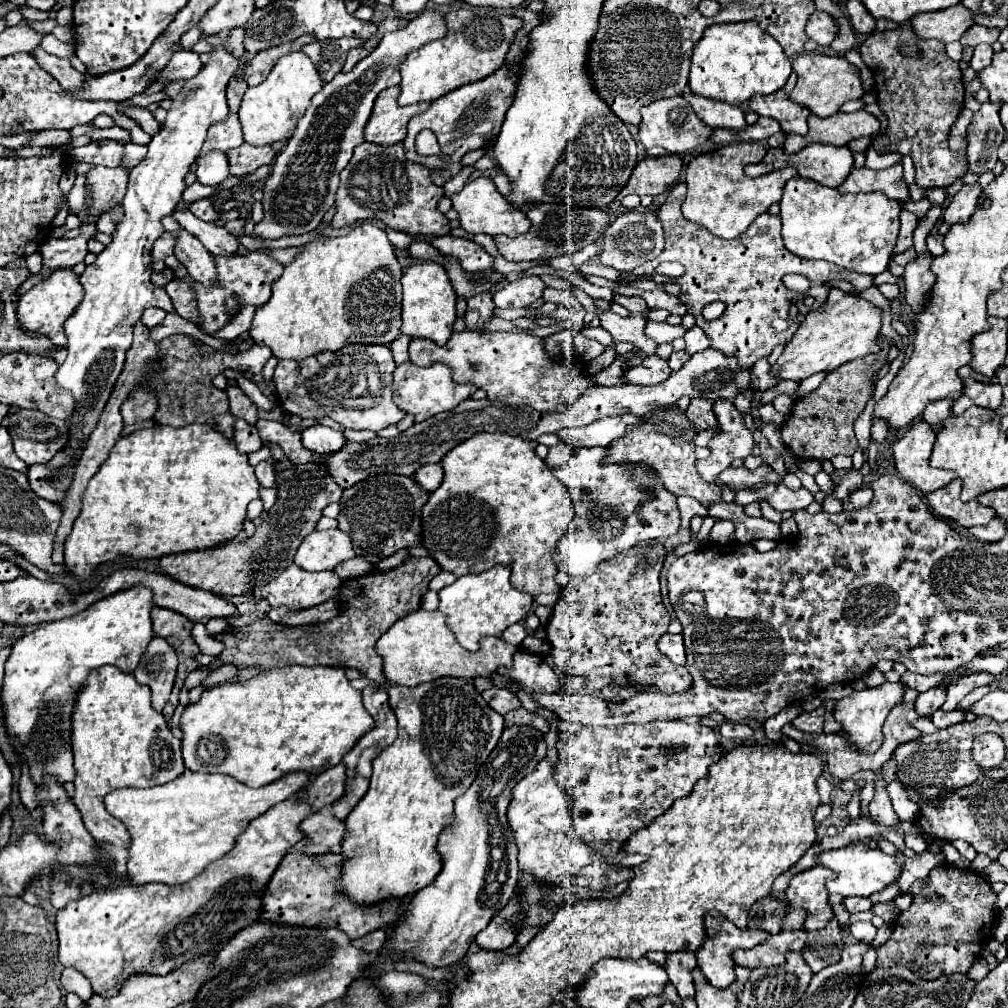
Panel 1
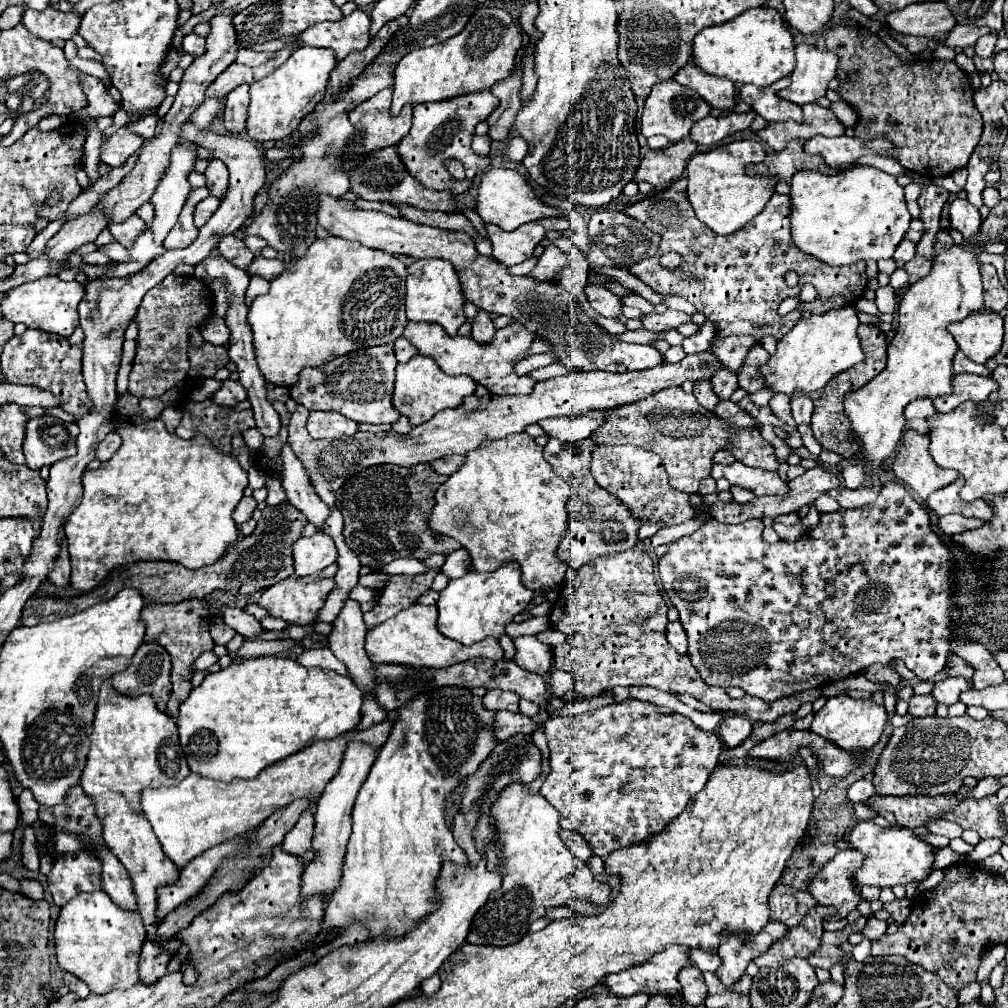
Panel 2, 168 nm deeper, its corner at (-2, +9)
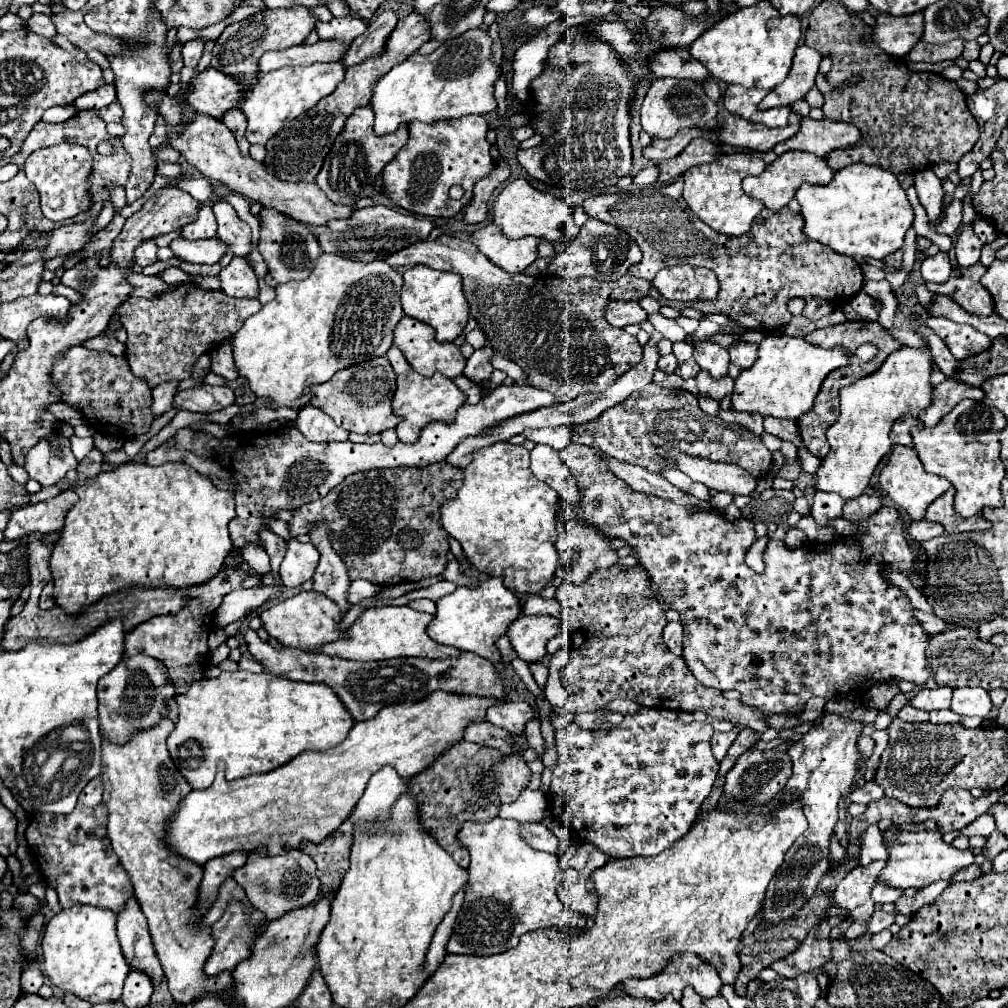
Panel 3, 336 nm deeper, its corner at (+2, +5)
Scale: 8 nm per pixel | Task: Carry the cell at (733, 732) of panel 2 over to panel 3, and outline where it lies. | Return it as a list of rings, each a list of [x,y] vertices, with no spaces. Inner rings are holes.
[[[734,726],[730,732],[714,732],[714,736],[712,736],[712,752],[714,752],[718,762],[726,756],[726,752],[728,752],[730,744],[736,740],[738,732],[740,732],[740,726]]]

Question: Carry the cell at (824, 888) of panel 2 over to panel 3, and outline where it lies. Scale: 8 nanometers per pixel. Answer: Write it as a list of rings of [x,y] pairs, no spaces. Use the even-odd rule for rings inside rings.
[[[876,860],[868,866],[852,868],[842,880],[840,886],[832,894],[834,906],[848,912],[848,918],[856,924],[866,924],[874,912],[874,900],[870,898],[870,890],[876,884],[876,876],[884,868],[884,862]]]

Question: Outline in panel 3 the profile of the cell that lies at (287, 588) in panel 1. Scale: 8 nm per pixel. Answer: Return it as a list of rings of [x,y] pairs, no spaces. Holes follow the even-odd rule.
[[[300,592],[292,598],[286,600],[278,600],[276,604],[272,604],[270,608],[262,610],[260,614],[262,626],[264,630],[276,638],[280,644],[284,646],[292,646],[292,648],[306,648],[306,650],[316,650],[316,646],[322,646],[326,642],[338,640],[348,636],[346,632],[338,632],[336,626],[342,620],[340,616],[340,608],[332,602],[326,600],[326,596],[322,592]]]

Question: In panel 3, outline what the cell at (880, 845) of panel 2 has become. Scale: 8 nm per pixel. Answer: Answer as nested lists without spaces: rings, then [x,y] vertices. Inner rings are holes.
[[[930,820],[916,824],[916,830],[892,826],[882,832],[882,838],[888,850],[888,862],[876,880],[890,888],[924,888],[936,880],[950,880],[954,872],[974,862],[974,854],[970,850],[956,850],[954,846],[946,844],[942,834],[936,830],[936,824]]]

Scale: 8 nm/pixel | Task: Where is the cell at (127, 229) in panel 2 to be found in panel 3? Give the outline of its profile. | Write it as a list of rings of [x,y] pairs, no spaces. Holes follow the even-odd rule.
[[[144,240],[144,244],[140,244],[134,252],[134,262],[138,266],[148,266],[148,264],[154,264],[156,262],[156,252],[158,252],[158,246],[154,244],[154,240]]]

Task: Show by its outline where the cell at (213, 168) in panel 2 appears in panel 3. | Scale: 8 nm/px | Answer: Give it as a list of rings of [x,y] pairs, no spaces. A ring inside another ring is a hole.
[[[216,190],[216,202],[212,208],[218,220],[218,238],[230,244],[236,256],[246,256],[250,252],[250,228],[236,216],[236,210],[224,200],[222,190]]]

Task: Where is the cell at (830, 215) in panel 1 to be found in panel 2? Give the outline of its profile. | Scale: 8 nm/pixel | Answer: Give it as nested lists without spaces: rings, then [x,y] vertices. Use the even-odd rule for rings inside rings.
[[[854,166],[842,174],[826,176],[820,172],[796,172],[790,180],[792,184],[792,238],[796,246],[832,266],[854,264],[858,260],[880,260],[892,258],[896,246],[902,242],[908,226],[910,212],[904,200],[904,188],[896,182],[896,176],[890,176],[872,166]]]

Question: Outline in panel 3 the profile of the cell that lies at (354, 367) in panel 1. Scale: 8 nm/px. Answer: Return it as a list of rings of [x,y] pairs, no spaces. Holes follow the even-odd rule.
[[[386,356],[372,358],[364,364],[356,364],[336,372],[328,382],[316,384],[310,388],[312,398],[310,404],[324,410],[328,416],[334,418],[338,426],[348,432],[356,434],[380,434],[388,428],[396,428],[400,422],[398,416],[392,412],[392,396],[396,390],[396,374]]]

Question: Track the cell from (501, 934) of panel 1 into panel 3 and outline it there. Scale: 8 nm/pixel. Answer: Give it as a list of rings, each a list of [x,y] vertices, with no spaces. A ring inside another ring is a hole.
[[[468,820],[458,832],[458,840],[470,852],[470,878],[462,906],[464,910],[458,914],[446,946],[448,952],[490,956],[510,950],[518,944],[518,938],[530,930],[558,926],[572,926],[578,930],[584,928],[586,916],[576,910],[564,910],[564,902],[558,898],[560,884],[576,884],[578,872],[572,868],[564,870],[558,854],[534,850],[520,834],[518,820]]]

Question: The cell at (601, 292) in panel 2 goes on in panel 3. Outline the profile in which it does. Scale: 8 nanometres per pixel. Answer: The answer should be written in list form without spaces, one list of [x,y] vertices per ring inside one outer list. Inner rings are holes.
[[[620,300],[620,302],[608,302],[606,314],[604,314],[612,326],[624,328],[628,324],[640,324],[646,320],[646,312],[634,302],[634,300]]]

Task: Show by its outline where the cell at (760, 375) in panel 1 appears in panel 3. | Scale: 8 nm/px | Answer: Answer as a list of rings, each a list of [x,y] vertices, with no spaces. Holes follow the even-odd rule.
[[[736,342],[730,348],[732,364],[740,366],[742,370],[748,370],[756,362],[756,354],[758,354],[758,346],[750,344],[750,342]]]

